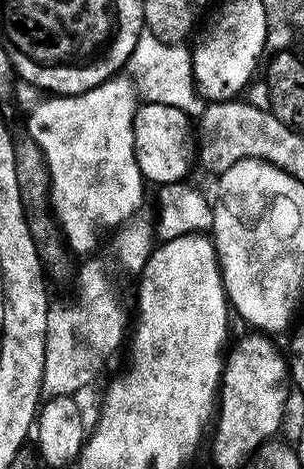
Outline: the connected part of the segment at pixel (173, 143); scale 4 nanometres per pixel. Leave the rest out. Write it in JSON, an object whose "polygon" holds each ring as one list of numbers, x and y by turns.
{"polygon":[[146,104,137,110,136,161,146,182,157,187,186,182,192,165,197,161,197,143,192,118,175,107]]}

